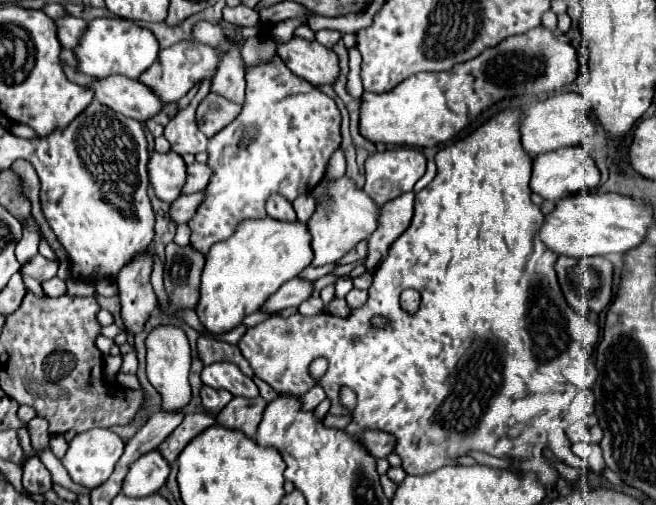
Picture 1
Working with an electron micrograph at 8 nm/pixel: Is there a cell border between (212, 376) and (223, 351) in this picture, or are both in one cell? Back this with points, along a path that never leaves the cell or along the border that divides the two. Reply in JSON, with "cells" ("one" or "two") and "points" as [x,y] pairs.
{"cells":"two","points":[[205,366],[215,364],[215,362],[232,362],[233,364],[236,364],[239,367],[239,370],[241,370],[243,374],[252,377]]}

